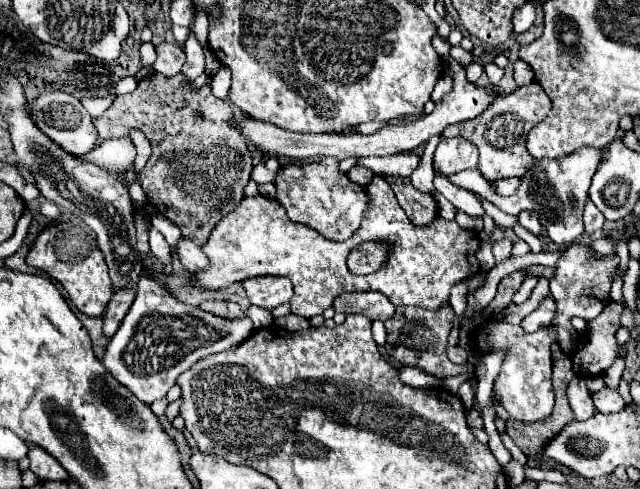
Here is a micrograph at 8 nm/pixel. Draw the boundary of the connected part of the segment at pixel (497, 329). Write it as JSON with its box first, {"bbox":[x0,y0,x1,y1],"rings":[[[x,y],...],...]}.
{"bbox":[474,319,558,421],"rings":[[[486,319],[482,327],[474,331],[474,351],[488,355],[494,351],[506,351],[500,373],[494,379],[494,393],[512,419],[540,421],[552,415],[554,395],[550,383],[550,345],[558,343],[556,327],[540,327],[536,333],[526,333],[520,325],[512,325],[498,319]]]}

